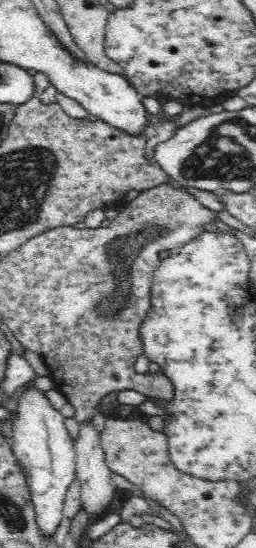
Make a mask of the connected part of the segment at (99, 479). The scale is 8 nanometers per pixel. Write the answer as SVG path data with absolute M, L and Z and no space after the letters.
M89 422L81 423L76 432L76 438L71 438L72 450L74 453L74 472L72 483L75 483L76 488L76 502L78 502L78 510L86 516L93 515L96 517L101 512L108 508L114 496L114 486L110 485L110 469L104 461L103 450L97 442L97 430L93 437L92 427Z

